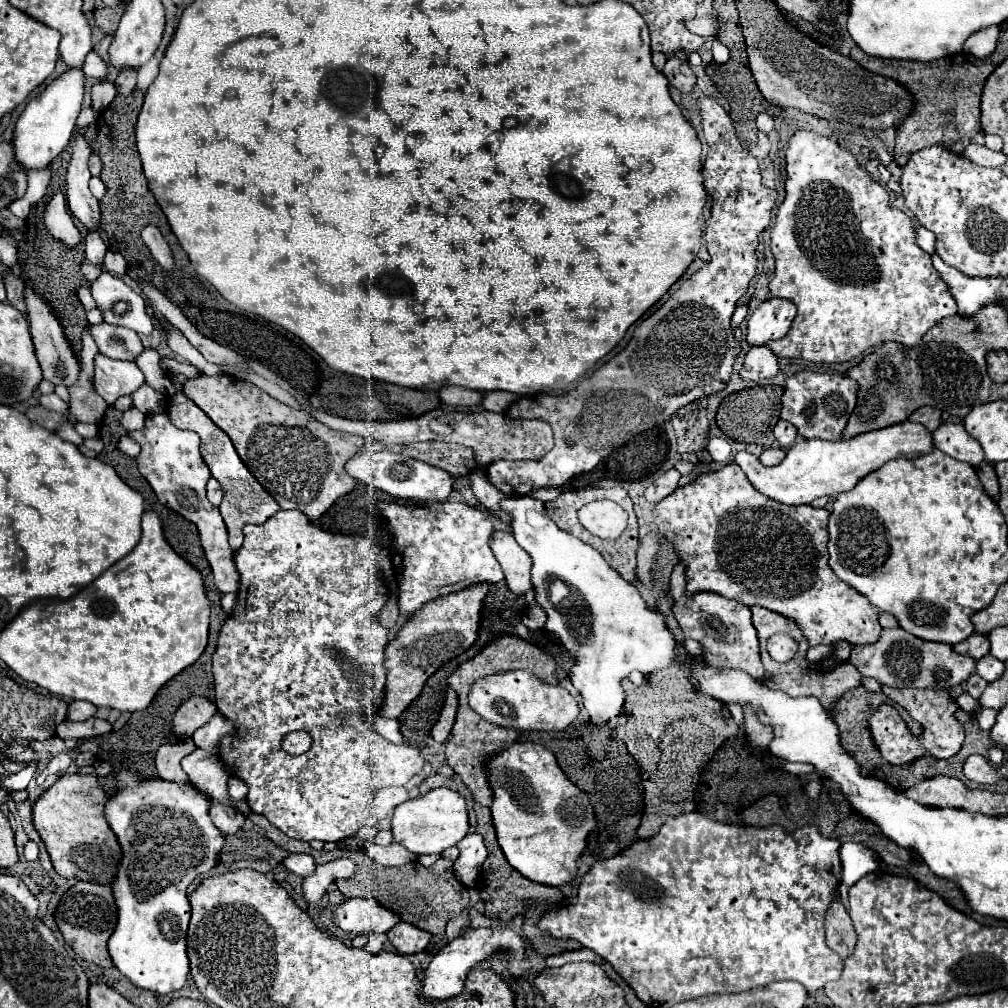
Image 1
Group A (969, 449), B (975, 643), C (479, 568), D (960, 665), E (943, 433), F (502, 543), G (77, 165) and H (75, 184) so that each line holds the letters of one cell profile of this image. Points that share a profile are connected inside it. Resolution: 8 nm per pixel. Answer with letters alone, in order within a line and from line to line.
A E
B
C
D
F
G H

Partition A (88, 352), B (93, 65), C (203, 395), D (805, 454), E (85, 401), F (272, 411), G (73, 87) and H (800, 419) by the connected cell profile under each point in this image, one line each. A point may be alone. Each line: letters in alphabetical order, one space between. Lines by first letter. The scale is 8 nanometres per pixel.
A E
B
C F
D
G
H

